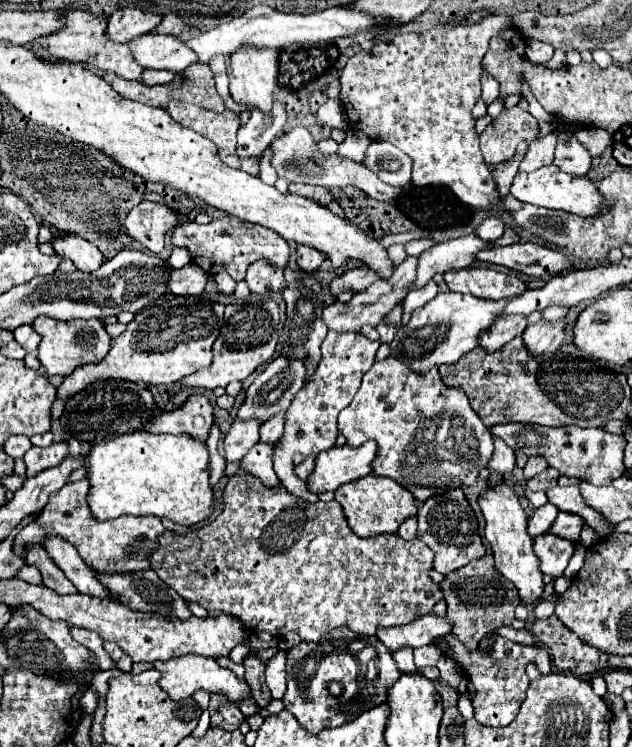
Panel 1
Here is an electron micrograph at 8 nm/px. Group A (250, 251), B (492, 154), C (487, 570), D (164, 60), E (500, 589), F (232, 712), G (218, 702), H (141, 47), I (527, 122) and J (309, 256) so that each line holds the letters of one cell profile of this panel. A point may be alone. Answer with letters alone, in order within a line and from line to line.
A
B I
C E
D H
F G
J

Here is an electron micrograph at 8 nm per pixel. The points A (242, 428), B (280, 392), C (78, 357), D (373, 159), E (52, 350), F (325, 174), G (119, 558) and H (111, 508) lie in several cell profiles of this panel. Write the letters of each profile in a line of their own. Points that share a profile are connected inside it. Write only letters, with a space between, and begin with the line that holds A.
A
B
C E
D
F
G
H

